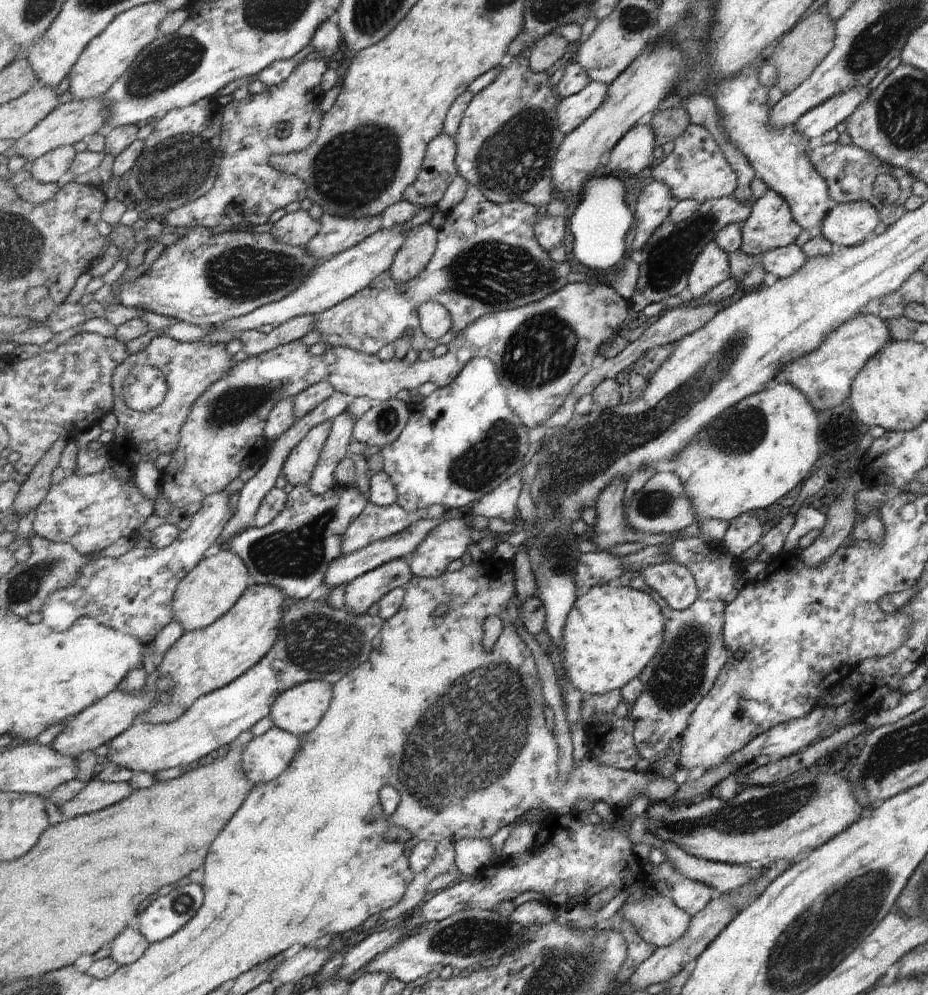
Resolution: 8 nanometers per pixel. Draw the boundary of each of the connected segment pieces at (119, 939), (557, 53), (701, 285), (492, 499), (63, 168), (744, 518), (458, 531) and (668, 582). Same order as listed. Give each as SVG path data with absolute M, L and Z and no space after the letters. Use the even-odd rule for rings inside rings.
M134 926L121 931L109 944L110 955L120 966L135 964L152 945Z
M549 33L540 38L528 53L533 70L537 73L549 70L565 56L565 52L569 50L570 46L571 44L558 33Z
M709 241L693 261L693 270L689 275L688 289L692 298L699 298L707 289L717 286L729 276L729 254L723 252L715 241Z
M520 470L491 494L485 495L471 513L485 518L500 518L505 522L517 520L517 502L523 490L522 474Z
M67 145L56 148L43 156L40 156L31 168L31 176L44 183L56 183L61 176L70 170L77 152L75 146Z
M744 513L728 522L727 529L719 544L726 552L738 558L746 549L758 542L762 534L757 518L749 513Z
M465 518L449 519L433 529L408 558L414 574L433 578L445 574L447 566L475 544L471 530Z
M667 561L646 566L639 572L656 594L661 595L675 610L682 611L693 604L695 586L688 566Z

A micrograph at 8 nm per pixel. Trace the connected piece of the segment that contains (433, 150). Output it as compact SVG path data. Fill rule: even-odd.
M441 133L429 143L427 154L416 182L404 190L403 198L421 207L438 205L460 174L455 162L456 139L452 136Z

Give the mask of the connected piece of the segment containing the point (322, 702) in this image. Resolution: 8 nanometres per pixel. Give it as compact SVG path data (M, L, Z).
M313 679L281 694L269 717L277 727L300 737L319 726L333 697L334 685L326 680Z

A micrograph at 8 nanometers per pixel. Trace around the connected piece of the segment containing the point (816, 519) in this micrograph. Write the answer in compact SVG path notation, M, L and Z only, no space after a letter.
M821 505L800 506L795 513L795 522L787 533L783 543L783 552L793 551L798 547L797 541L809 530L821 530L825 524L825 513Z

